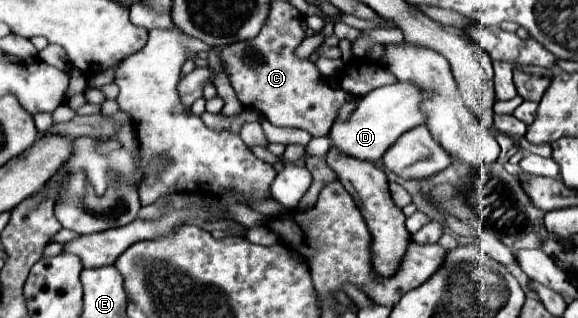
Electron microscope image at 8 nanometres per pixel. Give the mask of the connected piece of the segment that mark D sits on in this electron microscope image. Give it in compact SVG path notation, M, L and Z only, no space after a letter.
M395 83L387 87L379 87L367 95L363 95L355 107L355 111L345 121L335 121L329 139L331 149L339 151L341 155L355 157L361 161L377 161L383 157L383 153L403 135L405 131L417 127L423 123L423 113L419 109L419 103L423 99L423 91L417 89L411 83Z

